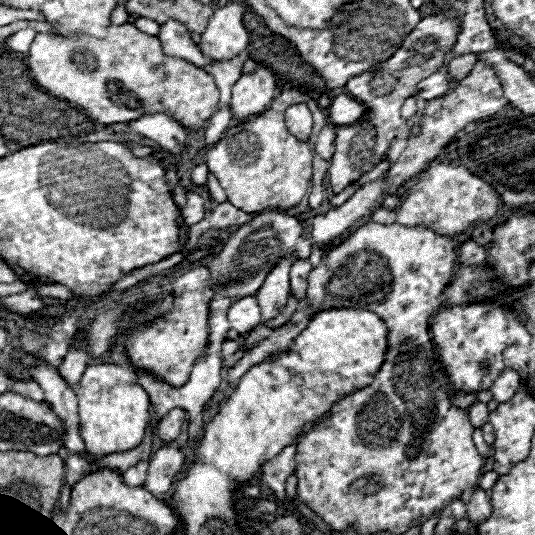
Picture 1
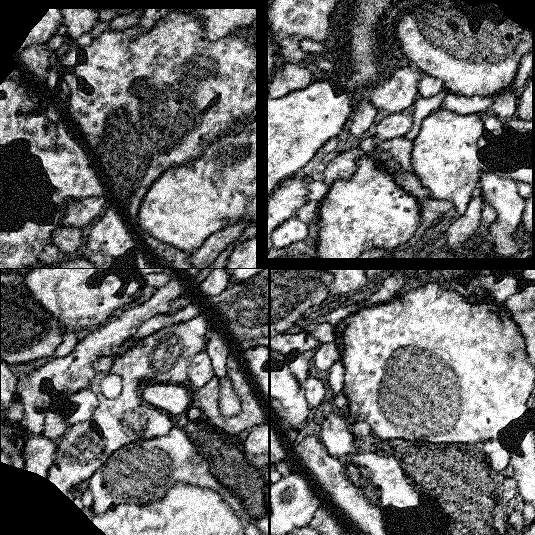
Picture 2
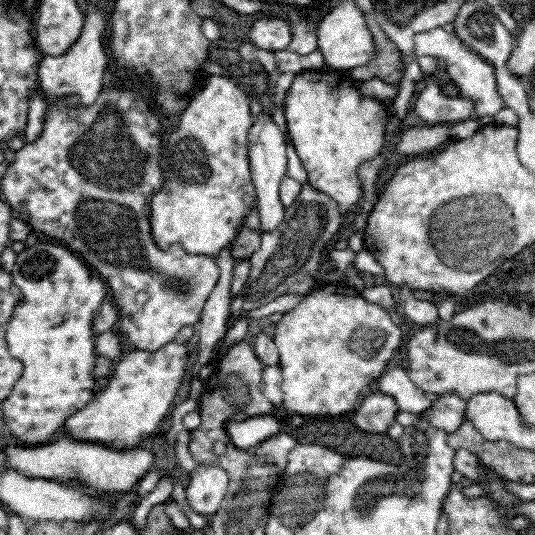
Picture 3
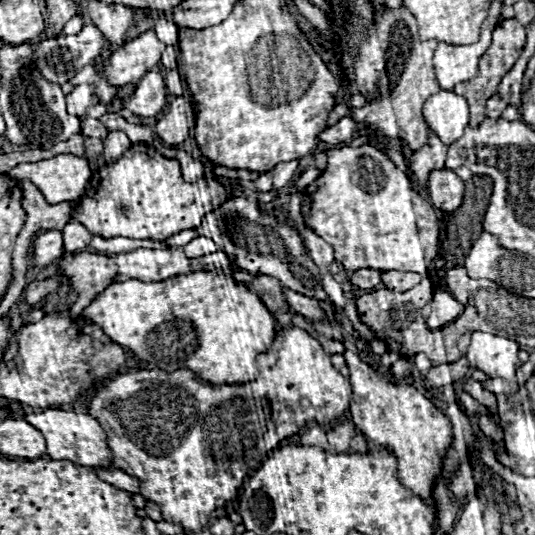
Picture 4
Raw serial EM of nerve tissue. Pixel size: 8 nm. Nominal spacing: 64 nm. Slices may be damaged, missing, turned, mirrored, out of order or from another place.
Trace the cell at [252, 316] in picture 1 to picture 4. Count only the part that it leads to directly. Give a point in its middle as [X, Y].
[202, 246]

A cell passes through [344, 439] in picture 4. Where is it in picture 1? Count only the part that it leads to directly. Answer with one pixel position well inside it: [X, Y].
[471, 252]

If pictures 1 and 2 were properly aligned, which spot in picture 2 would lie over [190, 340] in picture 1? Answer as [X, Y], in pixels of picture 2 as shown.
[344, 210]

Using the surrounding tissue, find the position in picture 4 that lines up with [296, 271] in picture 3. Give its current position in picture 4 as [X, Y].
[288, 239]

